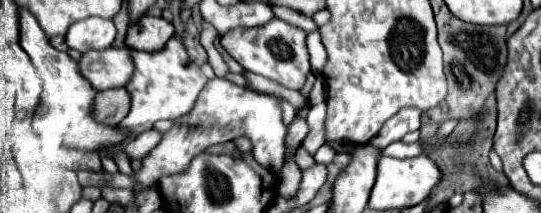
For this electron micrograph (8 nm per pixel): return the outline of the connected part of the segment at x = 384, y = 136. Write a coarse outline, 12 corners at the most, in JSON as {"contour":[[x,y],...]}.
{"contour":[[402,109],[370,141],[384,149],[420,129],[422,113]]}

